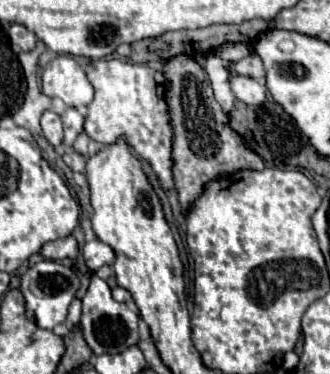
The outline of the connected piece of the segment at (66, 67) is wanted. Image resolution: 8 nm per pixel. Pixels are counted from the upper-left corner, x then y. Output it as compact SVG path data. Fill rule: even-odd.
M56 56L46 64L42 72L42 92L74 108L88 106L94 96L86 72L72 56Z

